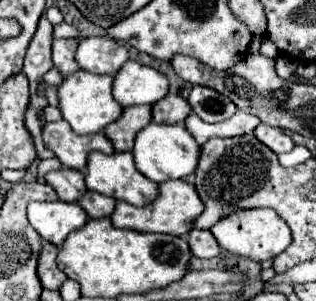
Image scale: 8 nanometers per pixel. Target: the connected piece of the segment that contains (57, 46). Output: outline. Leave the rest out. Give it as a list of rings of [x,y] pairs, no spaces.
[[[60,38],[60,40],[54,40],[52,44],[52,60],[54,60],[54,66],[60,70],[62,78],[80,70],[74,58],[76,46],[78,42],[74,38]]]

